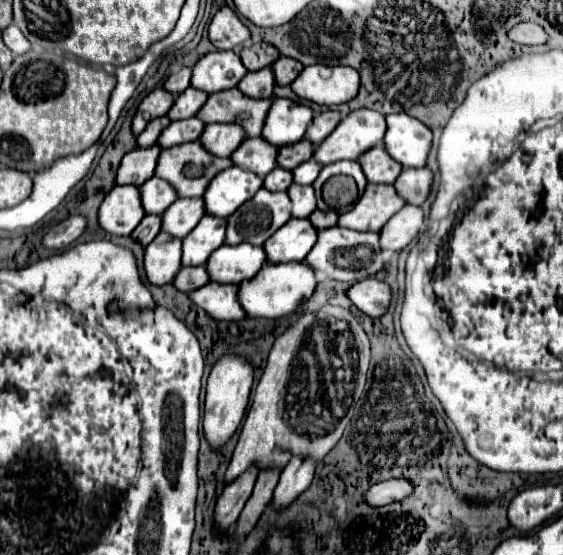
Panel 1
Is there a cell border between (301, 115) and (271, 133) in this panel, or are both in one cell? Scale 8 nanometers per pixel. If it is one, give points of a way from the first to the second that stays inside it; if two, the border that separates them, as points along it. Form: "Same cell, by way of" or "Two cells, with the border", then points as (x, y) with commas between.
Same cell, by way of (285, 132)

